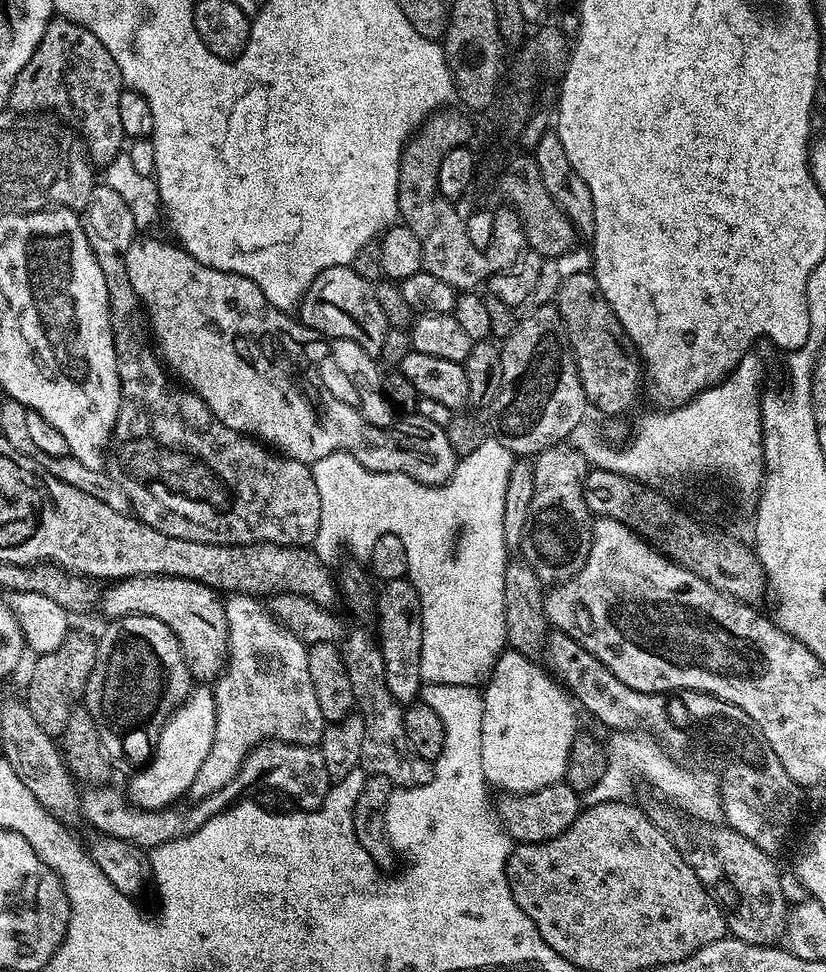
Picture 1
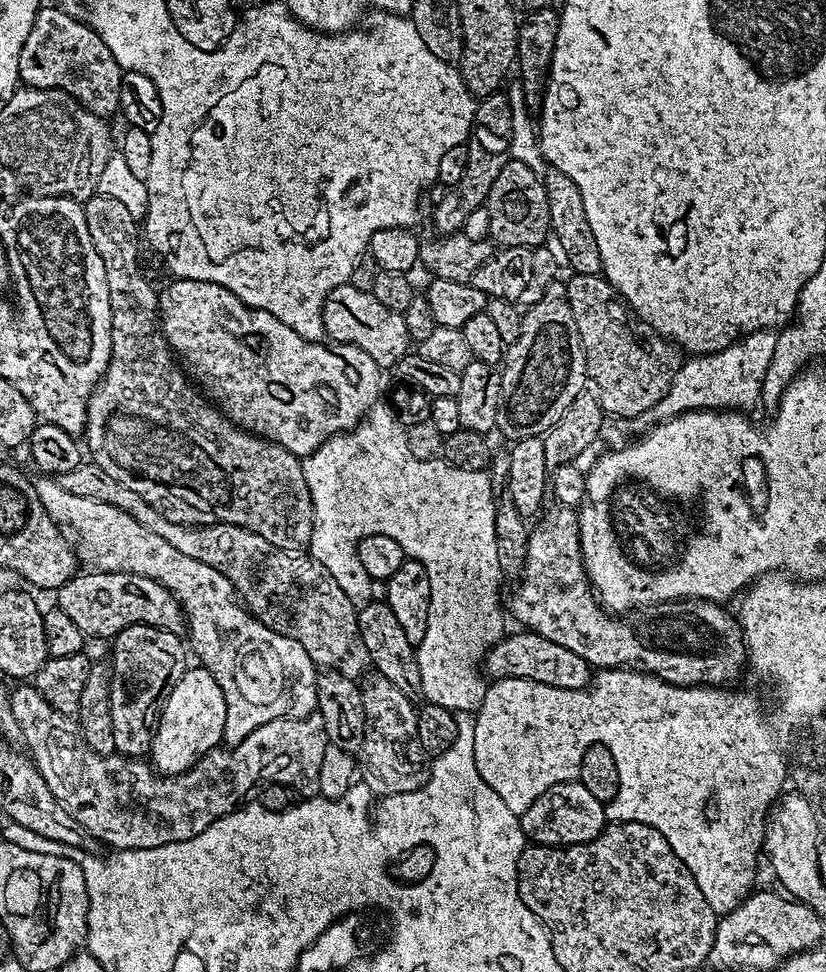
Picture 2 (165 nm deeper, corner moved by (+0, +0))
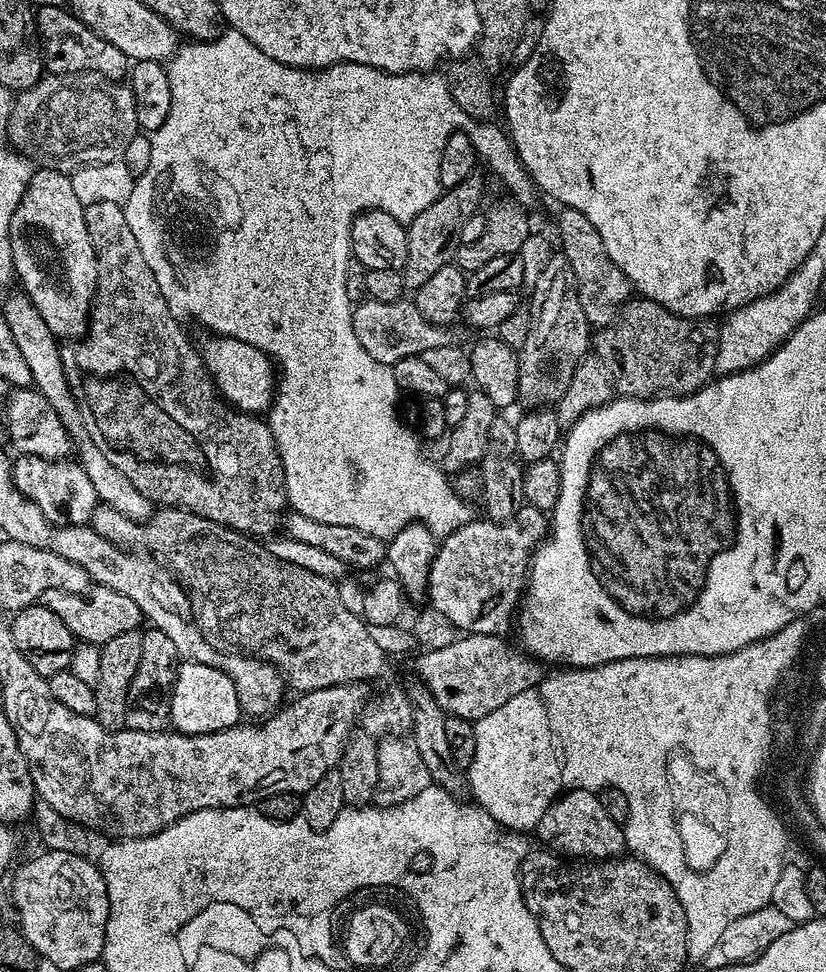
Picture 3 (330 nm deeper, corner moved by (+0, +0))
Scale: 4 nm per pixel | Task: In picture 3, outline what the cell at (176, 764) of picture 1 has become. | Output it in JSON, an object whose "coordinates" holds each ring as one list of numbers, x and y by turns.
{"coordinates":[[181,663,176,672,176,685,172,688,172,715,170,724,186,736,201,736,232,728,242,713,234,682,220,668,205,664]]}

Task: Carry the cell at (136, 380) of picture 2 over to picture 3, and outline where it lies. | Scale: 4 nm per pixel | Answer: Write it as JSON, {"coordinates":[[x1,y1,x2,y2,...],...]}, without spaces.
{"coordinates":[[94,202,84,206,84,217,86,218,86,234,90,234,90,246,94,246,94,258,96,259,96,297,92,300,92,310,88,322,88,331,82,338,77,338,65,343,60,350,62,366,72,385,72,394,76,399,78,410,82,414,82,422,86,422,86,430,106,454,110,466,122,470,130,482,148,500,156,506,171,506,173,508,187,508,190,512,196,512,207,520,213,520,216,524,230,528,248,538,268,538,273,535,275,528,279,529,282,517,289,507,288,492,284,488,284,467,280,461,280,452,272,437,272,431,268,429,267,423,259,415,246,412,237,412,219,392,212,383,211,376,204,369,203,355,194,345,188,341,186,333,180,329,181,321,173,316,168,309,166,298,162,298,162,290,158,290,158,282,154,282,154,274,150,266,146,266,146,258,142,258,142,250,134,238,130,226,126,226,126,214,123,207,114,202]]}

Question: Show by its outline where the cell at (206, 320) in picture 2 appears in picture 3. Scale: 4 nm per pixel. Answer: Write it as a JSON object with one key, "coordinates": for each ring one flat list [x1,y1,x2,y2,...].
{"coordinates":[[213,335,212,340,202,344,204,369,212,378,216,391,236,409,237,412,264,414,271,408,274,393,278,388,278,376,273,361,262,350,229,336]]}

